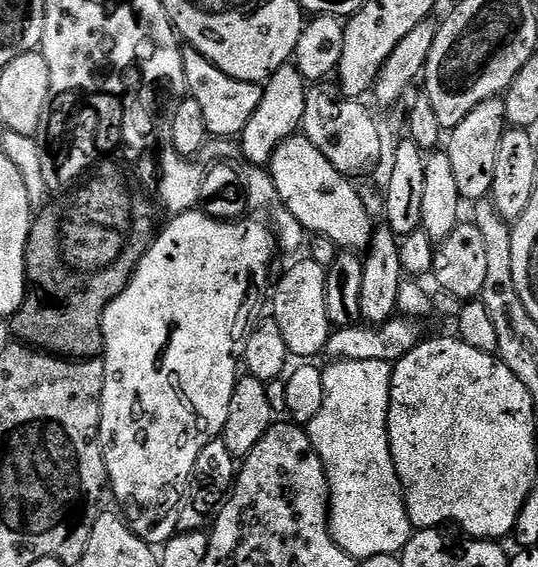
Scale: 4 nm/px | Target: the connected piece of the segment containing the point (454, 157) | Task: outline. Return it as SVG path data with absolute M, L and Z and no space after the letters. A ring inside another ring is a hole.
M498 97L475 105L475 109L471 109L471 113L467 113L467 117L463 117L463 121L459 121L459 125L448 132L447 150L462 200L490 198L491 181L495 181L495 160L499 154L499 141L503 141L505 130L505 100Z

